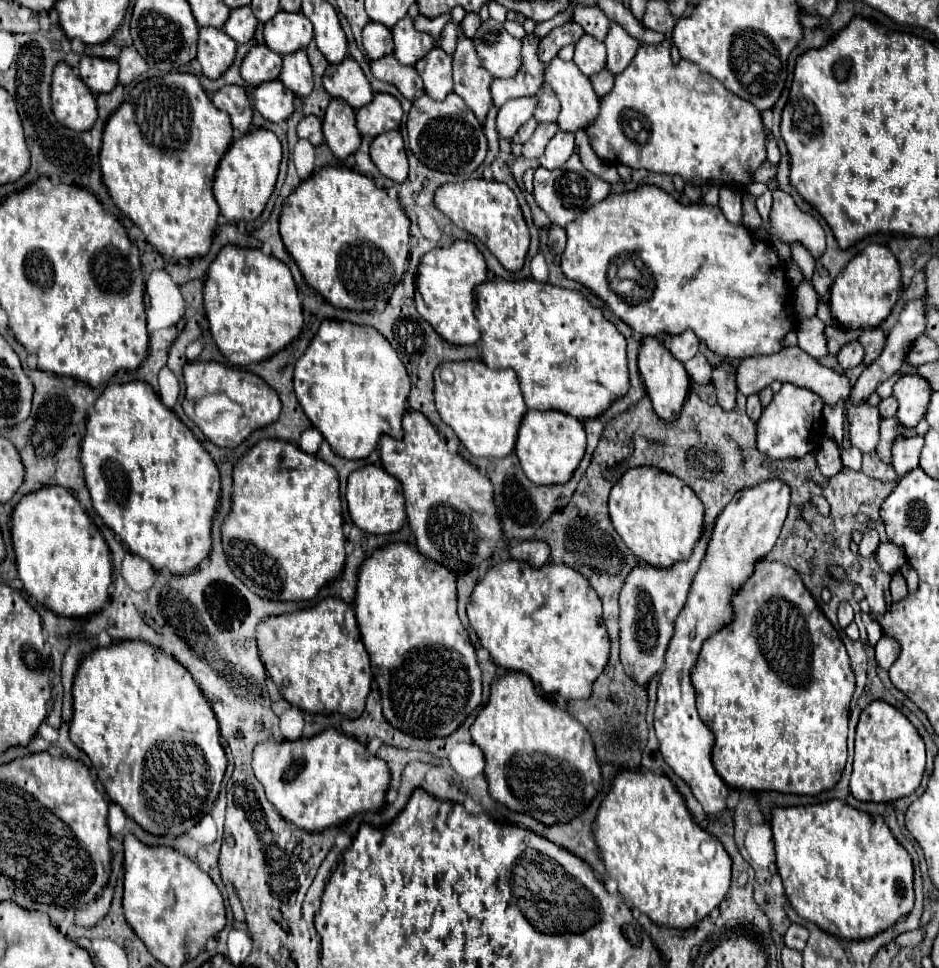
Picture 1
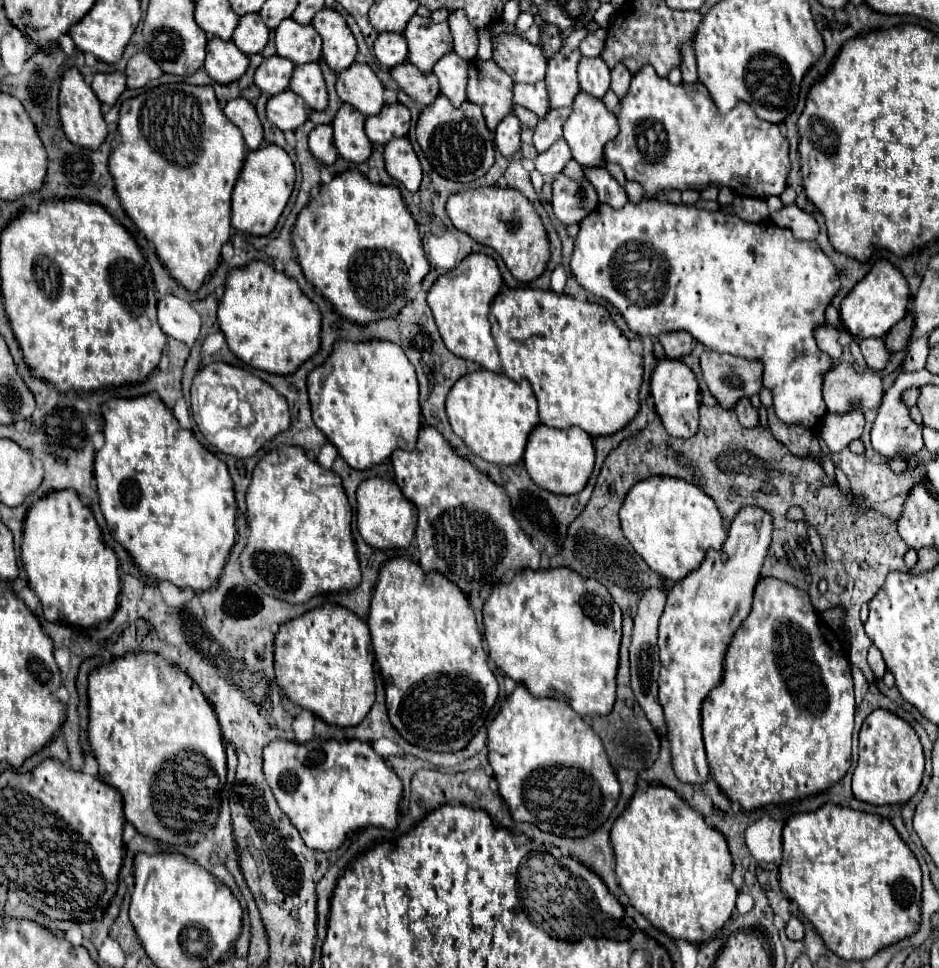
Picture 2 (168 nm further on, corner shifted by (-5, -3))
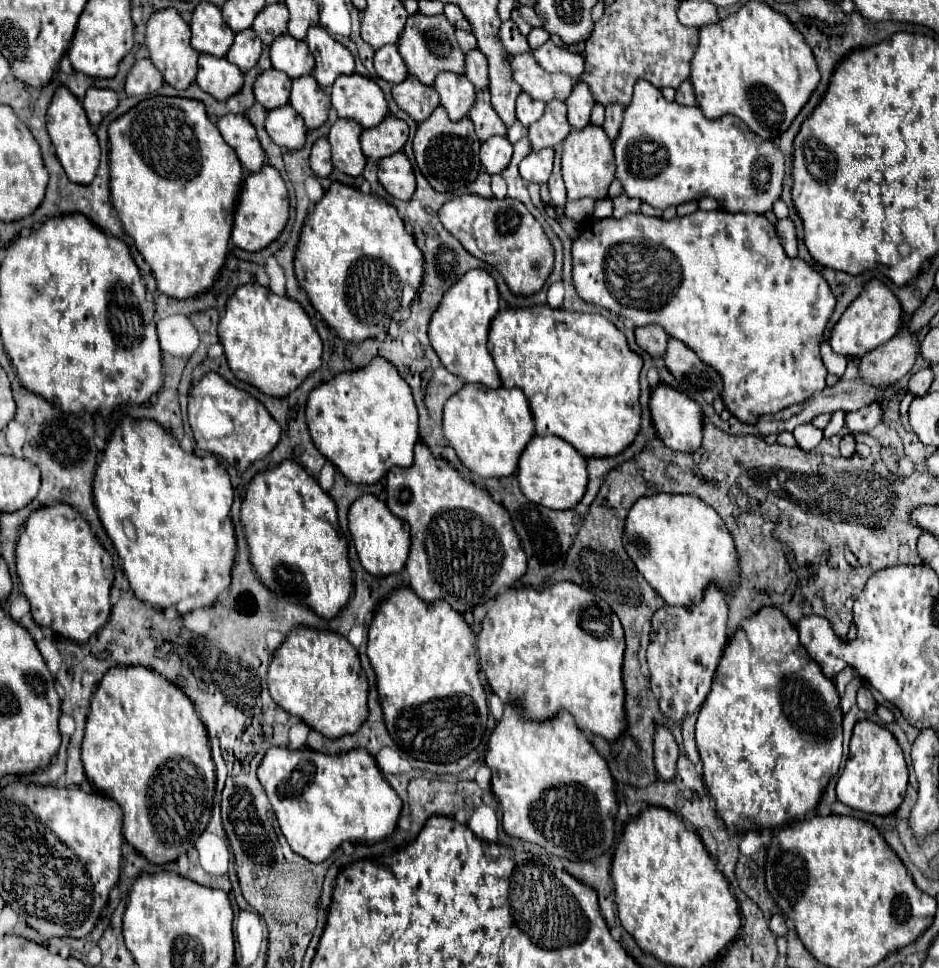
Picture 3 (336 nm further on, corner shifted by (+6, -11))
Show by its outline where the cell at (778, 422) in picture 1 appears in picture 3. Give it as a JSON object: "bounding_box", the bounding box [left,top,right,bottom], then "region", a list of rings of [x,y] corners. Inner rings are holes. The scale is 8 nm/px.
{"bounding_box":[573,209,835,425],"region":[[[717,209],[717,211],[695,211],[691,215],[685,215],[685,217],[673,217],[669,221],[665,219],[659,219],[659,217],[645,217],[641,213],[631,213],[631,215],[625,215],[621,219],[601,219],[601,221],[593,221],[591,225],[587,225],[581,233],[581,237],[573,243],[573,283],[577,287],[577,293],[581,295],[581,299],[589,301],[589,303],[595,303],[599,307],[605,307],[609,309],[611,313],[617,313],[621,315],[623,319],[631,319],[633,325],[661,325],[667,335],[671,337],[677,337],[679,341],[683,341],[689,349],[693,349],[699,359],[703,363],[707,363],[709,367],[717,369],[717,373],[721,375],[723,379],[723,403],[725,407],[731,411],[733,417],[737,417],[739,421],[747,423],[747,425],[755,425],[757,419],[761,415],[767,415],[767,413],[777,413],[777,411],[783,411],[785,407],[789,405],[795,405],[795,403],[803,403],[807,401],[813,393],[817,391],[823,391],[825,389],[825,377],[827,377],[827,367],[823,365],[821,361],[821,353],[819,353],[819,345],[823,341],[823,331],[825,331],[825,325],[835,309],[835,295],[829,287],[829,283],[815,271],[811,269],[803,259],[795,257],[795,259],[789,259],[785,255],[785,251],[781,251],[781,243],[777,239],[777,233],[775,233],[775,227],[765,219],[765,215],[755,215],[755,213],[727,213],[723,209]],[[627,249],[627,255],[631,255],[631,263],[627,265],[627,269],[621,269],[623,265],[617,263],[617,253],[625,251]],[[643,259],[643,267],[639,265],[633,265],[633,261],[641,261]],[[619,269],[621,269],[621,275],[619,275]],[[643,269],[643,287],[627,287],[627,279],[633,277],[631,271],[639,271]],[[629,275],[629,277],[627,277]],[[617,279],[623,279],[623,285],[619,289],[619,283]]]}

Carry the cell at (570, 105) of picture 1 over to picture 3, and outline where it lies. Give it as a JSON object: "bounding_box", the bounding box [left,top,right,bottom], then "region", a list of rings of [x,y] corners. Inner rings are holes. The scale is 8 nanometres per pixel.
{"bounding_box":[561,125,615,201],"region":[[[589,125],[585,127],[585,131],[571,131],[565,139],[561,165],[563,165],[563,181],[569,201],[581,197],[605,199],[607,189],[615,179],[615,157],[613,157],[613,145],[609,145],[603,127]]]}

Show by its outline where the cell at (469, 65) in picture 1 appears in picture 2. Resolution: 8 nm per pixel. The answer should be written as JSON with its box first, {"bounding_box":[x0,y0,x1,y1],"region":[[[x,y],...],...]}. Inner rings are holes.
{"bounding_box":[466,59,514,131],"region":[[[472,59],[468,63],[466,95],[472,103],[480,105],[490,131],[512,111],[512,85],[514,81],[492,59]]]}

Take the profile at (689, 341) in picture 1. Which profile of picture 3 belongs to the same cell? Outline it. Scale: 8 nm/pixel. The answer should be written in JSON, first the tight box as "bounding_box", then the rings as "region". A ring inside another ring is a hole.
{"bounding_box":[635,325,667,357],"region":[[[645,325],[645,327],[635,327],[635,341],[637,345],[647,351],[649,355],[657,357],[665,353],[665,343],[667,343],[667,333],[657,327],[657,325]]]}

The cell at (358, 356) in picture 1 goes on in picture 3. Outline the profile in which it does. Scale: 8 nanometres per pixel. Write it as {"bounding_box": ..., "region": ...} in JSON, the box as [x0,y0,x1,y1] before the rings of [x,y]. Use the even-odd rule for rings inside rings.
{"bounding_box":[307,359,419,485],"region":[[[373,359],[371,365],[351,373],[341,373],[313,389],[307,401],[307,425],[315,447],[319,447],[325,459],[331,461],[349,481],[363,485],[377,483],[391,467],[409,467],[413,463],[413,447],[419,441],[417,407],[409,385],[385,359]]]}

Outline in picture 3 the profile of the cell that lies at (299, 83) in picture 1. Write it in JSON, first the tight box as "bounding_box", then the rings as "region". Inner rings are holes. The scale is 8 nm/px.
{"bounding_box":[291,75,331,129],"region":[[[305,75],[293,81],[291,101],[293,109],[305,119],[307,129],[317,129],[327,123],[331,113],[331,97],[319,87],[313,75]]]}

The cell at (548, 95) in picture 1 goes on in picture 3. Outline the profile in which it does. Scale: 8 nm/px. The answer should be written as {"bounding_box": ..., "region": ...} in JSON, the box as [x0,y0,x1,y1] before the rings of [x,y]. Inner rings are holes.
{"bounding_box":[533,39,583,77],"region":[[[551,39],[537,47],[533,57],[547,73],[565,73],[577,77],[583,71],[583,57],[577,51],[569,51],[563,45],[553,43]]]}

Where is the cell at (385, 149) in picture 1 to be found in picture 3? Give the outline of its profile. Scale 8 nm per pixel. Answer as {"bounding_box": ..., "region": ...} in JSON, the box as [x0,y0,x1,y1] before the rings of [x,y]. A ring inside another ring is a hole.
{"bounding_box":[379,153,415,199],"region":[[[393,153],[379,161],[379,183],[395,199],[411,199],[415,193],[415,175],[405,153]]]}

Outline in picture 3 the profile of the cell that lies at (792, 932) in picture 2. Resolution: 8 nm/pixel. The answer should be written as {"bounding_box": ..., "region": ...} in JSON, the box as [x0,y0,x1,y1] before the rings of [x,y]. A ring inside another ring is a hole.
{"bounding_box":[769,913,787,937],"region":[[[775,913],[775,915],[769,919],[769,927],[771,927],[771,931],[773,931],[777,937],[787,935],[787,925],[785,925],[785,919],[783,919],[781,913]]]}

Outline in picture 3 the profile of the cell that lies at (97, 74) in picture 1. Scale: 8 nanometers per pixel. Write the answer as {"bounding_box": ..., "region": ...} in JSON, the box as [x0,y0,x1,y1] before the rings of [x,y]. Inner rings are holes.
{"bounding_box":[83,89,119,127],"region":[[[89,89],[83,99],[83,107],[89,117],[89,123],[97,127],[117,107],[117,103],[119,103],[119,95],[113,89]]]}

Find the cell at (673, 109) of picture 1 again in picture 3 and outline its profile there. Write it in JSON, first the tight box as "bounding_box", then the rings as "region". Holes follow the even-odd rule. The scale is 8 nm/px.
{"bounding_box":[613,79,785,213],"region":[[[639,79],[635,83],[635,93],[631,103],[623,111],[623,127],[619,131],[617,141],[613,143],[617,171],[615,177],[621,181],[623,191],[629,197],[637,197],[651,207],[667,209],[687,201],[697,201],[701,197],[713,197],[727,211],[753,211],[767,213],[773,203],[781,197],[783,189],[783,173],[785,173],[785,157],[783,153],[767,139],[757,139],[745,123],[733,117],[717,119],[717,123],[709,123],[701,115],[699,107],[681,107],[679,103],[667,103],[651,83]]]}

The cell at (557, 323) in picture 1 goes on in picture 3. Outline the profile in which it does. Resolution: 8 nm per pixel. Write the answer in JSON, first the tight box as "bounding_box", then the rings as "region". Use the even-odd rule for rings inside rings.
{"bounding_box":[489,305,641,457],"region":[[[541,305],[541,311],[521,307],[501,309],[489,331],[489,353],[503,387],[519,387],[531,407],[537,435],[555,435],[569,441],[583,457],[615,457],[633,443],[641,427],[639,373],[641,355],[627,347],[623,333],[603,315],[575,313]]]}

